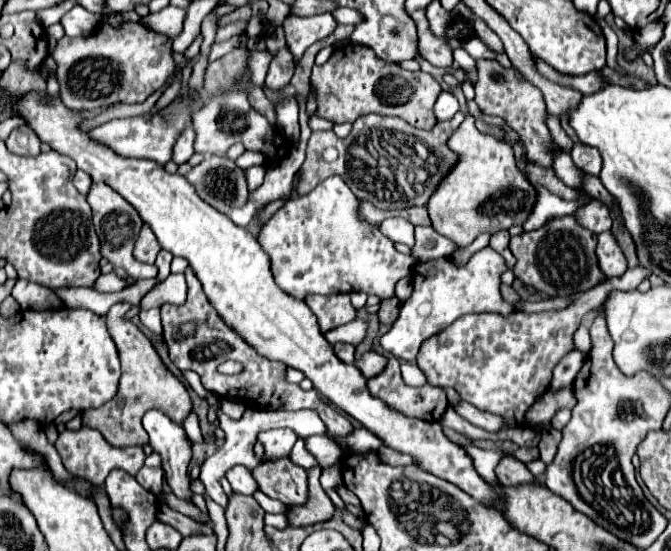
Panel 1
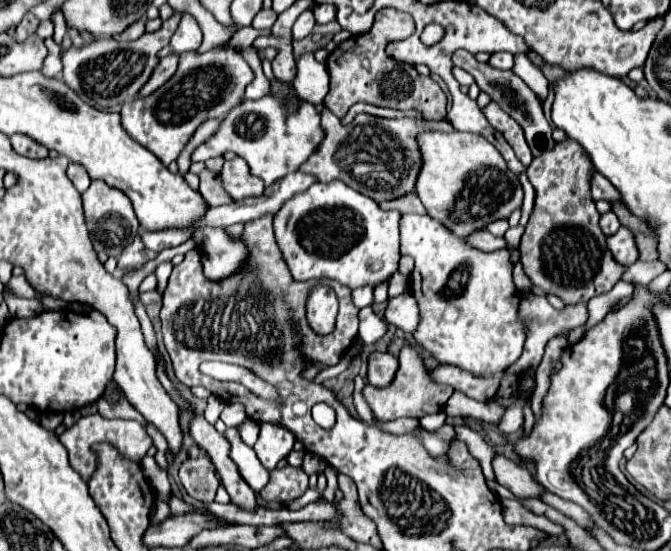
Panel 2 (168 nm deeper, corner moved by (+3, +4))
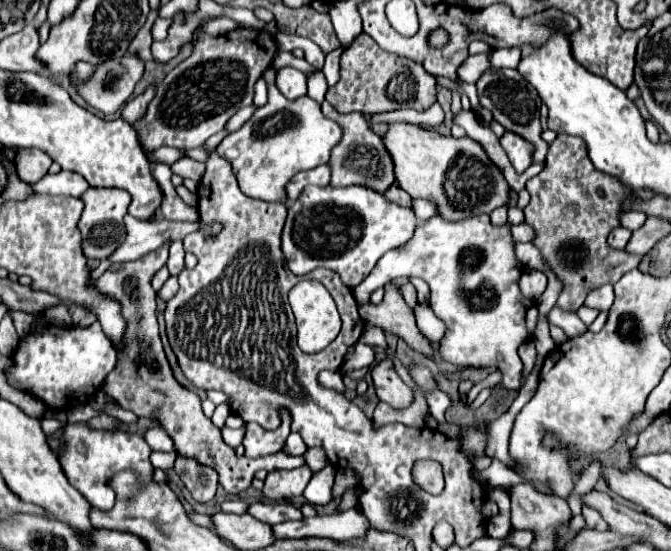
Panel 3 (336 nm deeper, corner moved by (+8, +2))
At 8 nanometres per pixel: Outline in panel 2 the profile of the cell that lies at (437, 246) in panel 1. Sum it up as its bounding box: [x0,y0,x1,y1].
[466,230,506,252]

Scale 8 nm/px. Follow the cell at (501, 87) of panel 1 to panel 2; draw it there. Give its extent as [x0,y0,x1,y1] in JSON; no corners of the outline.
[480,102,532,164]

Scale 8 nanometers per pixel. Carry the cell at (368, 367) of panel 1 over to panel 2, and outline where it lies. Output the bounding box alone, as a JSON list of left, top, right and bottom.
[368,352,398,388]

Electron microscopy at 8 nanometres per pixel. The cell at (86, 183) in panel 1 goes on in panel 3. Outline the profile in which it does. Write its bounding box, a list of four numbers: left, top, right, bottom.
[33,170,89,196]

